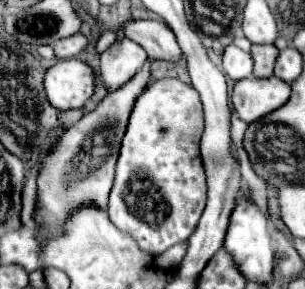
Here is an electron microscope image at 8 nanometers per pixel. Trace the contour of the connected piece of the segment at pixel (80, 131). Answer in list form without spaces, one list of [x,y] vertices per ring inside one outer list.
[[[145,63],[145,67],[133,77],[133,81],[105,95],[105,99],[91,113],[63,131],[57,143],[53,143],[53,147],[45,153],[37,177],[37,209],[33,213],[37,241],[47,243],[51,237],[61,235],[61,231],[65,231],[65,219],[69,219],[73,211],[85,205],[93,205],[103,211],[107,209],[109,191],[115,177],[115,163],[119,157],[119,145],[127,127],[129,111],[133,107],[133,99],[137,99],[137,95],[149,81],[149,63]]]

